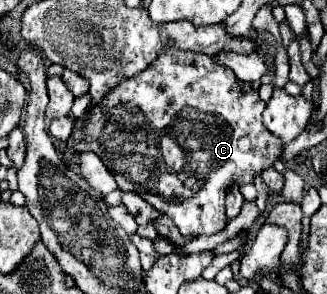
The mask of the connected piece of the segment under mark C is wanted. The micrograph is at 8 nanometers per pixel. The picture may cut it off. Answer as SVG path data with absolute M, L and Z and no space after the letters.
M170 44L166 50L160 52L162 56L150 64L144 72L124 80L122 84L118 84L98 106L92 108L90 112L90 118L86 120L86 140L80 142L76 146L76 152L88 152L92 150L94 154L98 154L102 158L102 162L106 164L106 168L112 172L112 176L116 178L118 182L118 188L122 192L134 192L138 194L140 198L144 198L148 204L152 204L158 212L166 214L168 218L174 220L174 226L180 230L182 236L192 236L192 238L198 238L198 236L210 236L210 234L216 234L220 230L226 228L228 224L228 218L226 218L226 190L234 184L238 186L244 186L244 184L254 184L254 178L256 174L260 174L262 170L270 168L274 164L274 160L280 158L280 152L282 152L282 142L266 130L266 126L262 124L262 112L266 108L266 102L260 100L258 96L258 90L254 90L250 84L238 80L238 76L234 76L234 72L230 68L224 68L220 64L216 64L210 56L202 56L202 54L196 54L196 52L180 52L174 48L174 44Z

